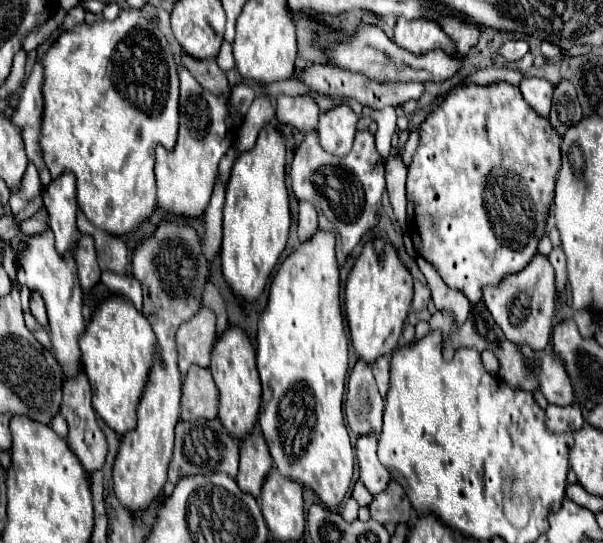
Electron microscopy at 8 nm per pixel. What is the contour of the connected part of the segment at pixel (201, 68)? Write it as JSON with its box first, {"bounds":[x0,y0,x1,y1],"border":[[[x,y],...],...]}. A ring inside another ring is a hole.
{"bounds":[181,53,229,95],"border":[[[187,53],[181,55],[181,63],[193,73],[193,77],[205,85],[207,91],[219,95],[219,93],[225,93],[229,95],[229,83],[227,83],[227,77],[223,73],[223,69],[217,65],[215,59],[195,59],[195,57],[187,57]]]}

